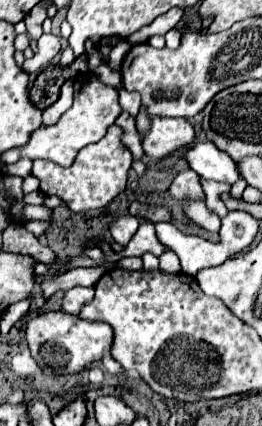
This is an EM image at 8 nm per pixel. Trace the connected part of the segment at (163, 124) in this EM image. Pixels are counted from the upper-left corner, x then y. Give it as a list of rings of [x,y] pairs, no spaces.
[[[152,118],[150,130],[142,138],[142,148],[152,160],[188,146],[194,140],[194,128],[184,118]]]

